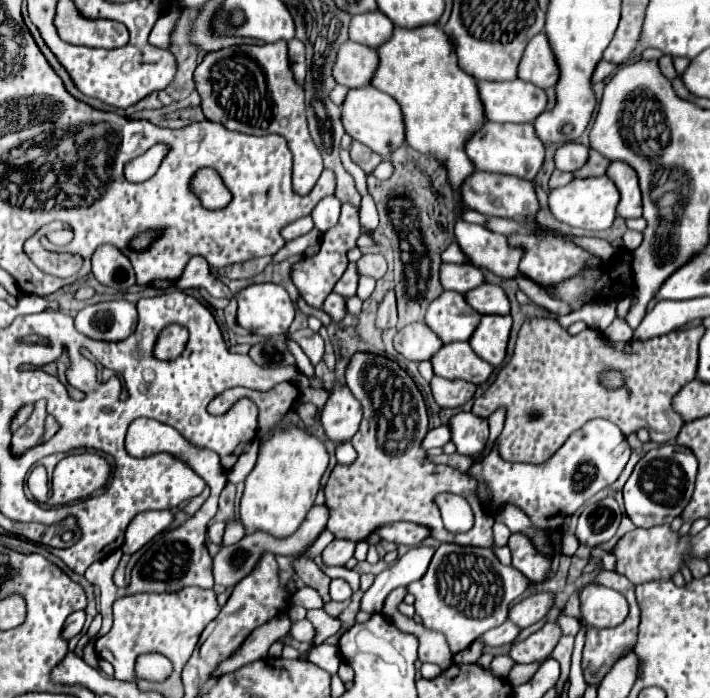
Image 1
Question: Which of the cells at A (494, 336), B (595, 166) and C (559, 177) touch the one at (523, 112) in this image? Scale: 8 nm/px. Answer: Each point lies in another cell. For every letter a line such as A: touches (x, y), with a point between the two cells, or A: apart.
A: apart
B: apart
C: apart

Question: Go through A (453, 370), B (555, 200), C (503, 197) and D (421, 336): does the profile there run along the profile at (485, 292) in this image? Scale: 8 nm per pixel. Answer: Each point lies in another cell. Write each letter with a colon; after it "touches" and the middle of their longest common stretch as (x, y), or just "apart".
A: apart
B: apart
C: apart
D: apart

